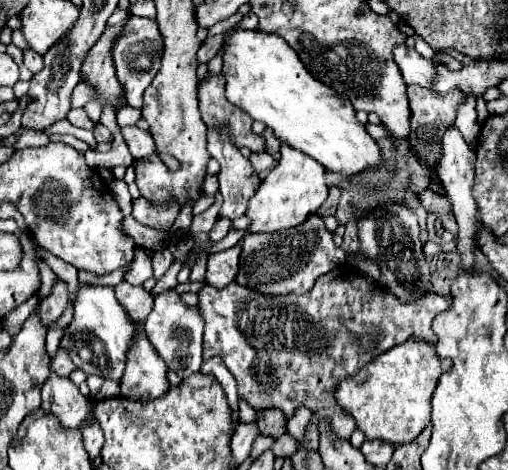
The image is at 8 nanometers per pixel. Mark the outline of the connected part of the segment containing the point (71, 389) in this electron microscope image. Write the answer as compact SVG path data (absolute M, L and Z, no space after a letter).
M51 374L51 378L43 384L41 390L43 404L41 408L49 414L55 414L65 428L81 428L89 422L89 406L91 400L79 392L79 388L69 378L59 378Z

